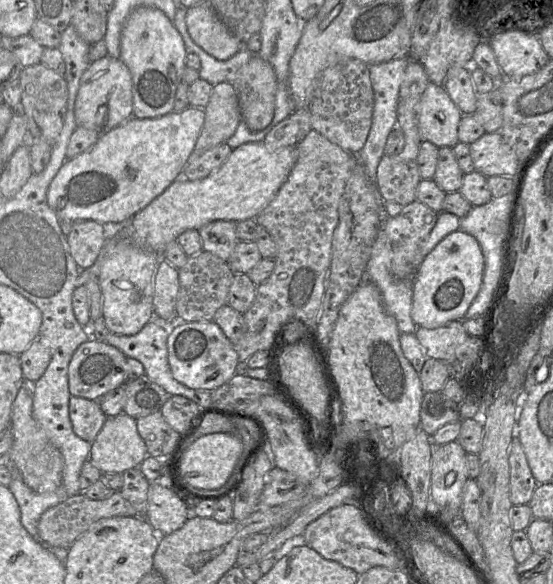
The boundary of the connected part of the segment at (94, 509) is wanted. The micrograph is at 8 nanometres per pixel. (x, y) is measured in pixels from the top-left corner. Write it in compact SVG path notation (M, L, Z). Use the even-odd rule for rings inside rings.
M80 492L43 512L38 522L38 535L51 546L69 549L94 522L117 516L137 516L136 509L120 492L113 492L102 500L91 500Z

